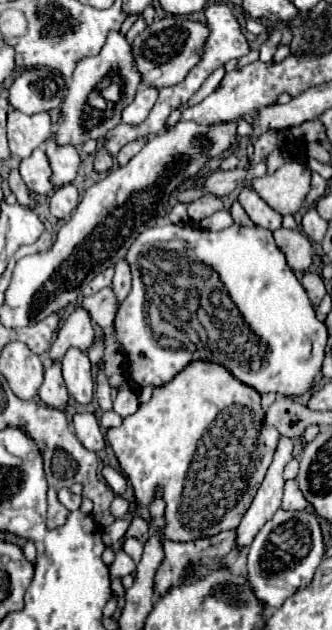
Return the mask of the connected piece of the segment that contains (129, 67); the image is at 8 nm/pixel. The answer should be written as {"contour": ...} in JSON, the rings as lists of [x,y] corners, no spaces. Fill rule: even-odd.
{"contour":[[[109,32],[107,42],[105,42],[105,46],[101,48],[101,52],[97,56],[87,56],[85,60],[77,62],[77,68],[75,68],[71,80],[69,80],[69,86],[67,86],[67,98],[65,98],[63,106],[61,106],[61,114],[59,114],[59,122],[57,122],[57,132],[55,132],[55,142],[57,144],[73,144],[75,148],[79,148],[83,142],[87,142],[91,138],[93,140],[103,138],[111,128],[115,128],[121,122],[121,112],[133,100],[139,82],[141,82],[141,76],[133,68],[131,44],[127,42],[127,38],[121,32]],[[111,72],[117,72],[119,78],[123,80],[121,100],[115,102],[111,112],[101,112],[101,110],[95,110],[95,108],[89,106],[89,94]]]}

